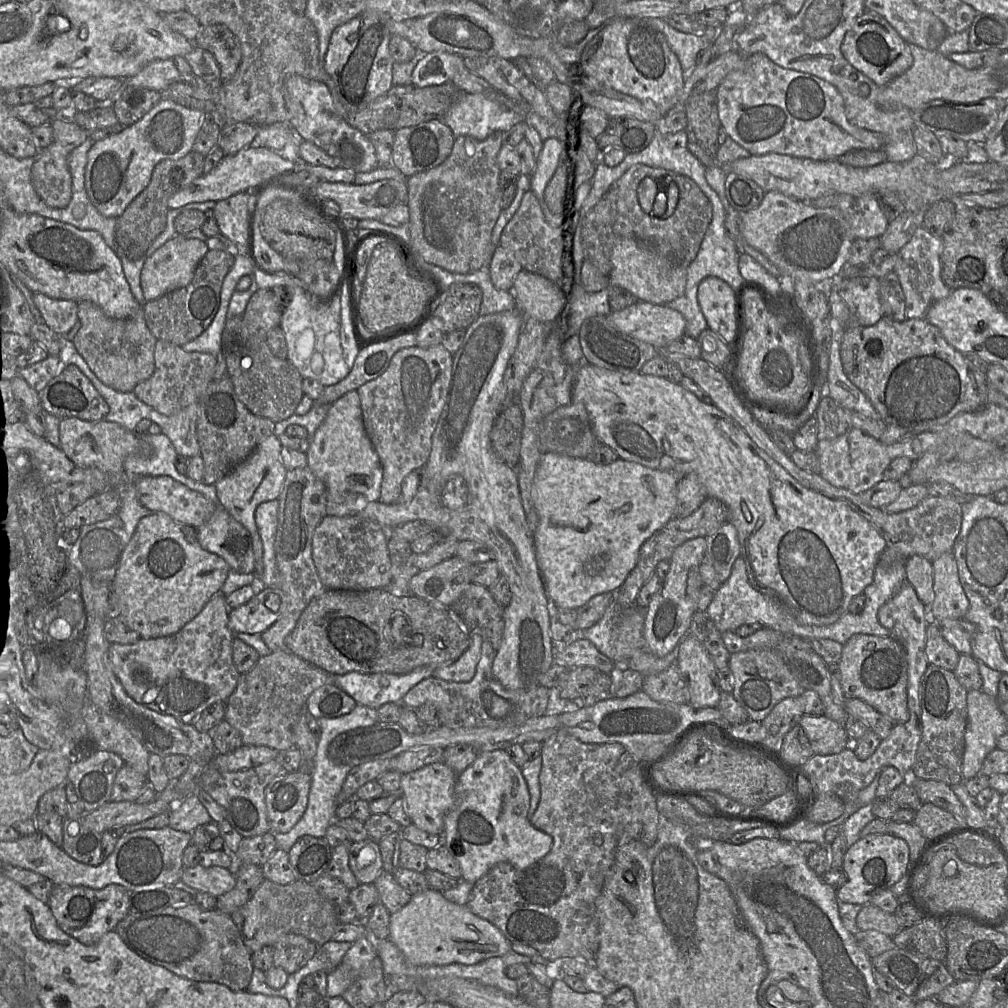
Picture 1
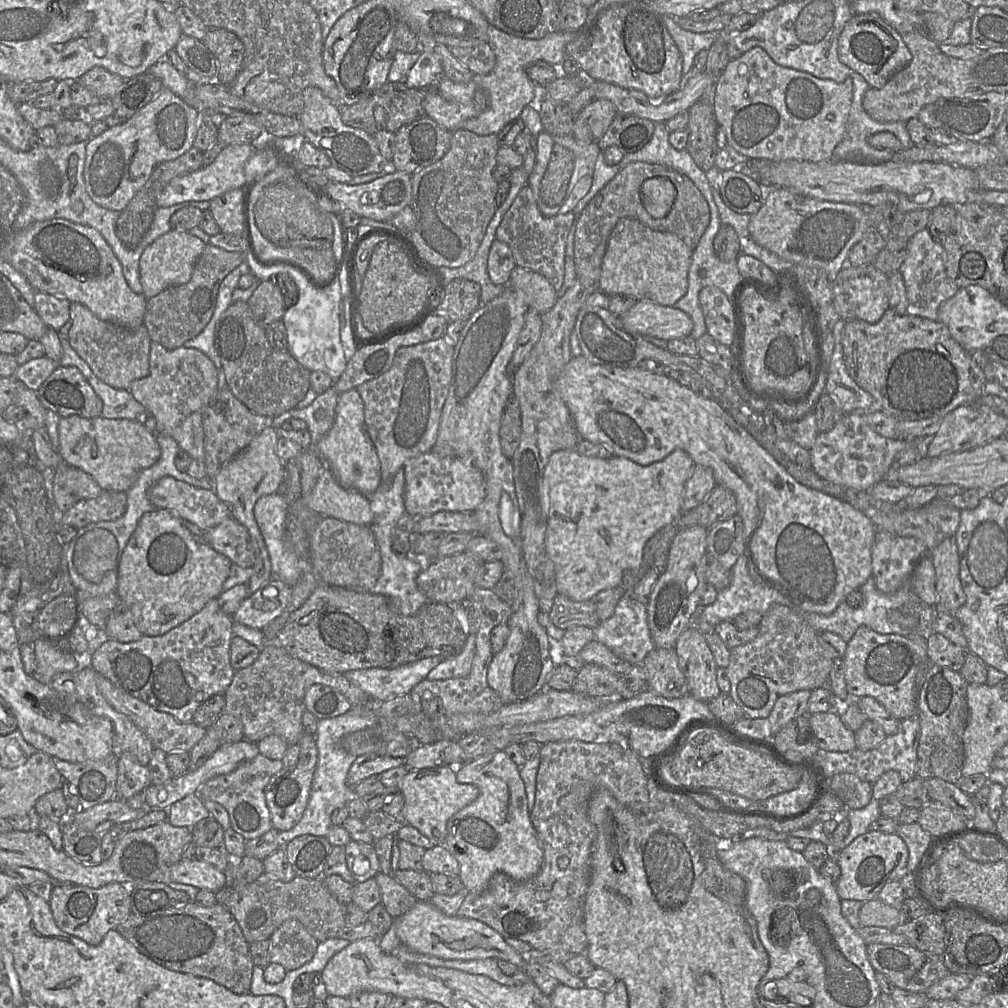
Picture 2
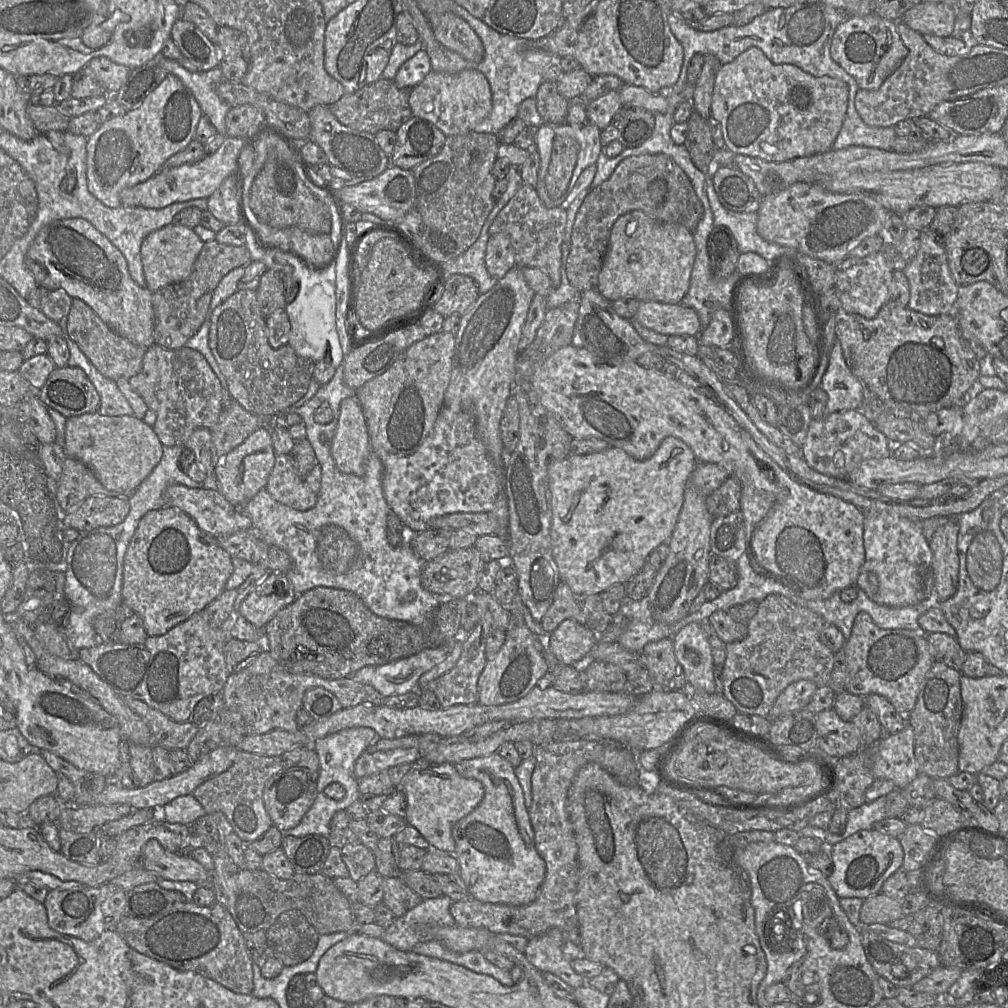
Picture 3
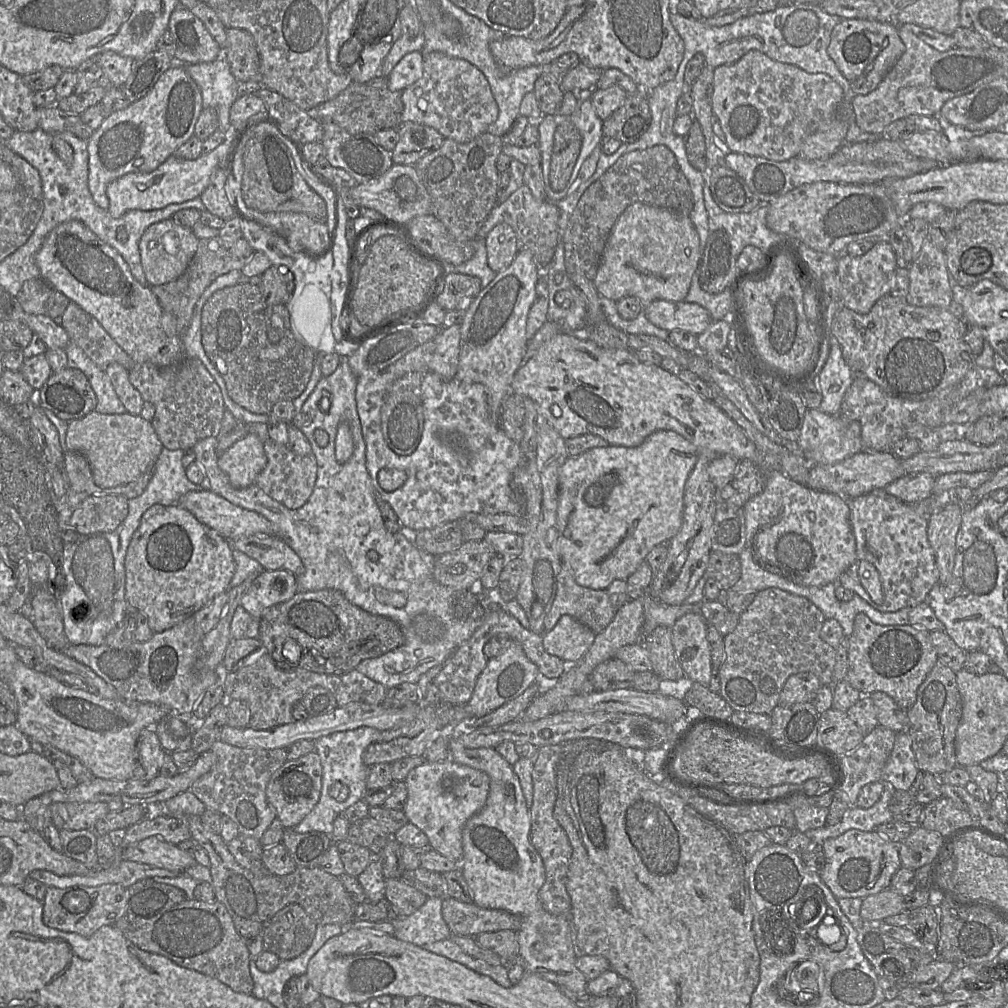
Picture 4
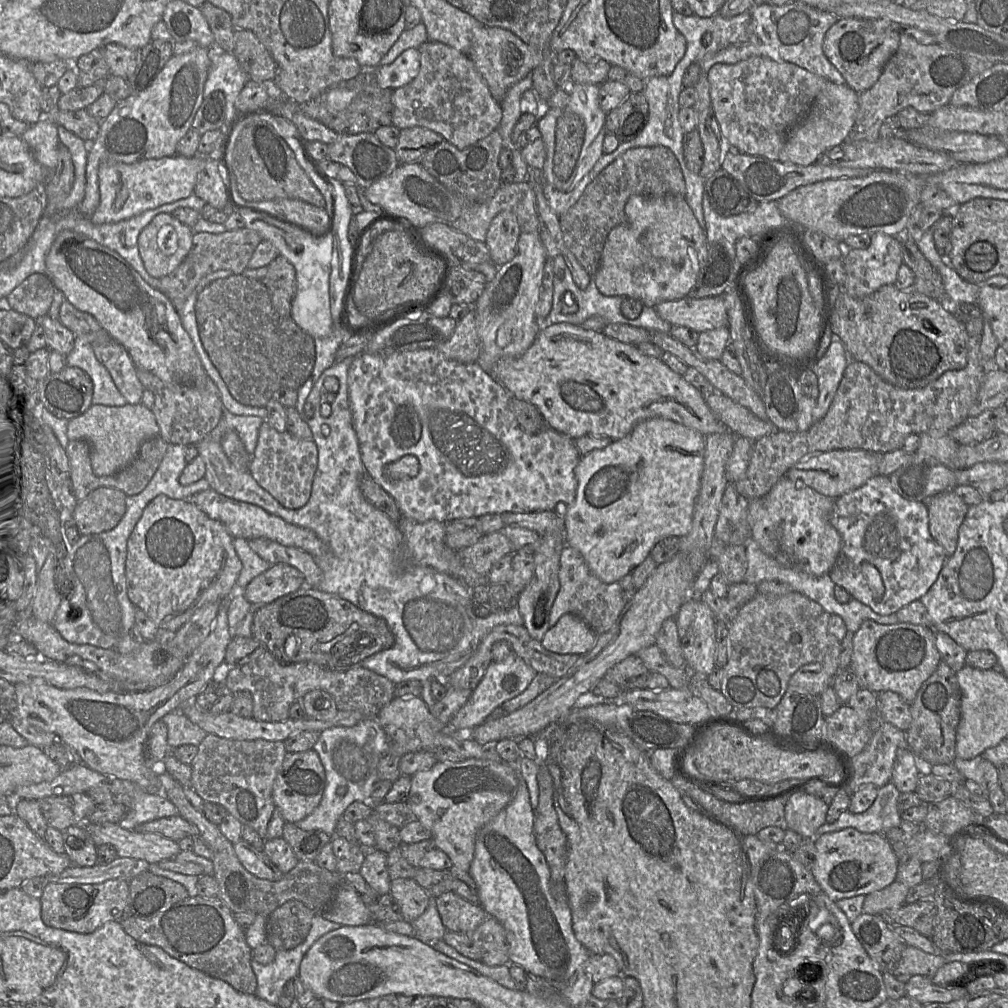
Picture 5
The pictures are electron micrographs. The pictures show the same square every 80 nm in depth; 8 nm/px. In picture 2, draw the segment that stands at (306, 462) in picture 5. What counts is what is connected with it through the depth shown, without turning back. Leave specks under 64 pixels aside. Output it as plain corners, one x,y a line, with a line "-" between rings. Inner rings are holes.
327,467
321,470
306,504
320,518
331,517
367,526
373,521
368,498
342,488

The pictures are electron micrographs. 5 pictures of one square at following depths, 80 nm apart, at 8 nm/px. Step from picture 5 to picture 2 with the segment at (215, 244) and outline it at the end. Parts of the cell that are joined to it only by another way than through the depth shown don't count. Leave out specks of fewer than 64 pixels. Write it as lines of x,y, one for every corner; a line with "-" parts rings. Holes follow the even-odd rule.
207,243
188,283
167,288
147,299
144,326
151,341
173,350
200,334
213,316
221,282
244,261
245,253
226,251

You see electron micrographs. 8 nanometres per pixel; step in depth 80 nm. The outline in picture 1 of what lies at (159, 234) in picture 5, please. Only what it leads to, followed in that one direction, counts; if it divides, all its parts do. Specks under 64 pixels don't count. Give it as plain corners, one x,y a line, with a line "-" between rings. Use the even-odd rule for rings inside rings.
181,234
175,235
158,248
146,259
141,270
140,284
146,302
187,286
192,281
196,267
208,250
206,242
187,239

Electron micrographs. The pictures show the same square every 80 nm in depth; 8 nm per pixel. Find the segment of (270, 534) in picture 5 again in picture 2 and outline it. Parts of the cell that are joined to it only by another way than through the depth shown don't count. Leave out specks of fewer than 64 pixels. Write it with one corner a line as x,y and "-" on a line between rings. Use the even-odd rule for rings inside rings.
170,476
162,477
148,490
148,499
157,509
172,511
180,518
195,524
201,531
207,531
231,517
229,506
219,499
213,489
197,488

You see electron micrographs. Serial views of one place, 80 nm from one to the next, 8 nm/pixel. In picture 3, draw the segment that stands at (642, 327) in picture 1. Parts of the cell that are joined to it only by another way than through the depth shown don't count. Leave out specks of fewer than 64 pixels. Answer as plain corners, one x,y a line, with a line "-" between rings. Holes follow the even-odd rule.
640,302
634,319
659,334
698,336
701,324
695,310
681,304

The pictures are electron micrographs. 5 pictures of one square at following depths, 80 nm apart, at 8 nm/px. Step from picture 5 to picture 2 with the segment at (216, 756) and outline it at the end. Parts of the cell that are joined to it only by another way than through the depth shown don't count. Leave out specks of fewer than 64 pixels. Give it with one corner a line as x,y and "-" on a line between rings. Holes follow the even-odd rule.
259,753
235,770
209,779
197,794
202,800
211,800
223,806
229,815
231,828
245,840
254,839
273,828
264,790
271,777
282,769
281,760
271,760

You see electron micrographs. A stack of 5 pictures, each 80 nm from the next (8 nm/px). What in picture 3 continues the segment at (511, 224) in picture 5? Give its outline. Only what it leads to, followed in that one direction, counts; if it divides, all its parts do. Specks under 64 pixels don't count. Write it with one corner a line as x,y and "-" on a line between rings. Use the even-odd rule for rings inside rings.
499,232
490,235
486,247
485,264
488,273
497,280
503,278
516,266
515,252
507,233

